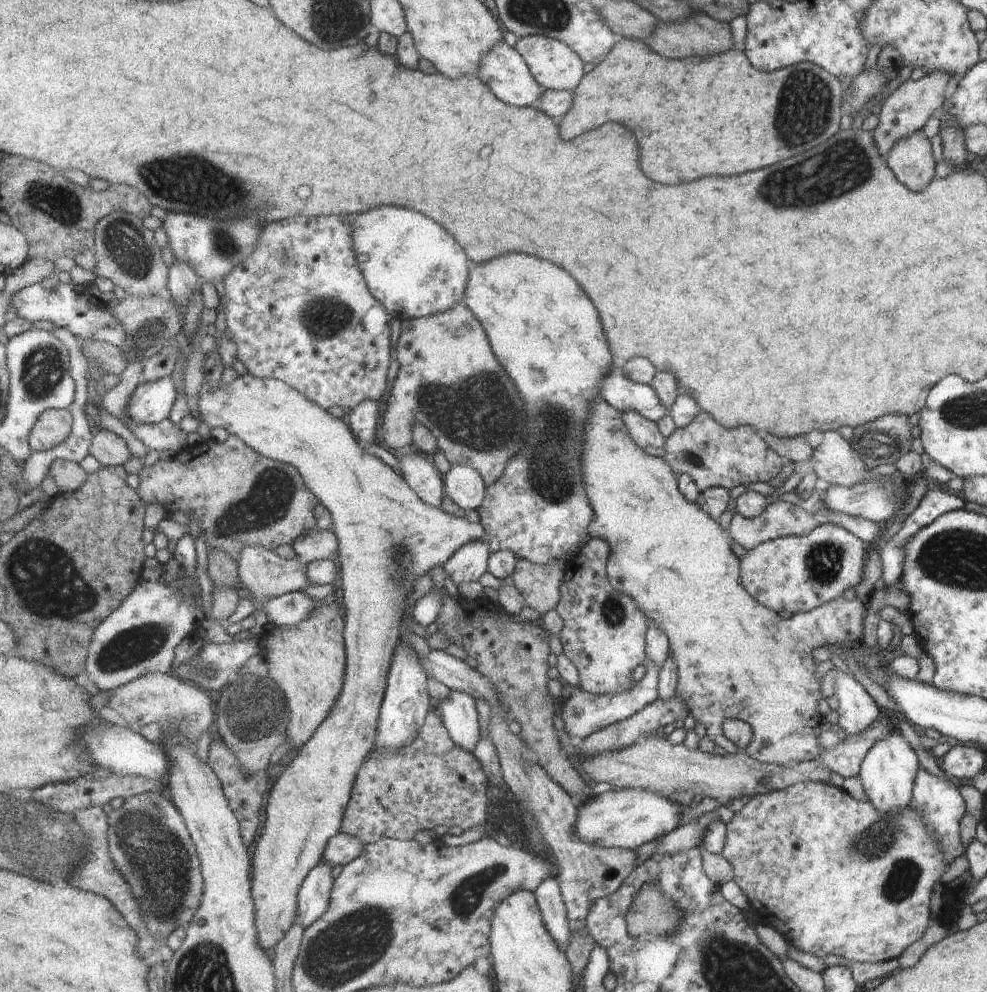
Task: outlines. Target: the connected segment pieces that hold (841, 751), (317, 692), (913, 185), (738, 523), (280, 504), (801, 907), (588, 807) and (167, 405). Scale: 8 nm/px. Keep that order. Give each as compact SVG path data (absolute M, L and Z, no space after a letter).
M879 712L877 718L863 732L859 732L855 736L846 736L833 748L822 748L821 754L817 758L827 770L839 774L841 778L857 776L860 762L867 750L877 740L885 740L893 729L889 717Z
M340 593L319 599L319 608L301 624L277 626L275 623L267 623L260 636L269 676L285 692L291 712L286 750L299 752L310 742L311 736L325 723L343 692L347 651L344 639L346 624L345 619L341 618L343 609L339 608L340 602Z
M922 130L897 140L885 162L909 192L923 192L923 188L933 180L935 162L929 140L923 136Z
M776 501L775 503L767 505L767 508L765 508L763 512L760 512L759 516L752 519L745 518L735 512L731 517L727 529L731 541L735 542L735 544L739 544L739 546L745 550L751 550L751 548L755 548L757 544L763 544L763 542L769 542L776 538L805 536L805 534L809 534L813 528L819 526L820 523L821 519L818 516L807 513L801 509L800 506L795 506L784 501Z
M228 435L222 443L213 438L207 439L205 444L199 444L189 452L144 467L138 475L138 493L146 505L153 502L161 504L166 515L176 512L191 515L191 521L196 521L203 531L208 551L217 548L225 550L235 562L239 562L241 552L247 546L263 546L267 550L275 550L281 544L292 545L304 532L317 528L317 506L321 502L305 484L302 473L291 464L261 456L235 435Z
M800 782L783 790L777 790L777 792L754 796L733 807L725 828L725 846L720 855L729 862L729 866L733 869L731 880L747 897L754 922L773 928L783 936L788 946L797 948L809 956L815 956L819 960L823 960L826 955L831 954L857 963L880 963L897 959L909 944L913 944L915 940L921 938L925 928L928 927L931 888L940 882L941 875L948 867L941 856L941 852L943 852L941 844L933 840L931 830L925 830L925 824L921 824L921 816L915 812L912 804L903 808L901 814L889 814L889 816L877 814L877 810L869 804L869 801L859 802L851 798L844 790L829 784Z
M607 788L603 793L595 794L594 797L587 799L579 806L578 811L575 830L577 830L579 838L587 844L595 844L595 846L603 846L603 848L639 848L651 840L657 840L674 831L681 826L681 818L683 818L683 805L671 802L666 796L643 789L610 790Z
M173 376L161 378L151 384L141 384L132 391L131 402L127 402L127 414L137 424L155 424L169 418L179 392Z

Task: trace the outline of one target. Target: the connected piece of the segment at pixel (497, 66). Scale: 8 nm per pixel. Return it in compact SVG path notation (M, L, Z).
M501 40L499 44L493 46L493 50L489 50L487 54L483 54L483 62L479 66L479 78L491 86L491 90L509 104L515 106L534 106L541 96L545 95L546 88L535 80L526 60L517 52L513 46L509 46L505 40Z

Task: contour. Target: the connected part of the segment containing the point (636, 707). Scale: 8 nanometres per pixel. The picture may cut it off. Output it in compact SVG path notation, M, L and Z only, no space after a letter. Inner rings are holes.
M648 662L645 666L644 677L637 681L629 692L623 692L623 694L598 695L582 691L580 688L571 689L571 695L562 708L560 726L564 728L569 737L584 739L601 729L635 716L636 712L641 712L643 708L653 704L659 698L660 672L655 664L651 665Z

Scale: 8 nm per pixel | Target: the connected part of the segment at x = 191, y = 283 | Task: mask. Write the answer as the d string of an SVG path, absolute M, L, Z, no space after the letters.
M179 260L173 263L170 268L167 292L175 299L175 302L183 304L186 309L189 301L195 301L191 296L197 288L200 288L200 284L201 280L191 264L185 264Z

